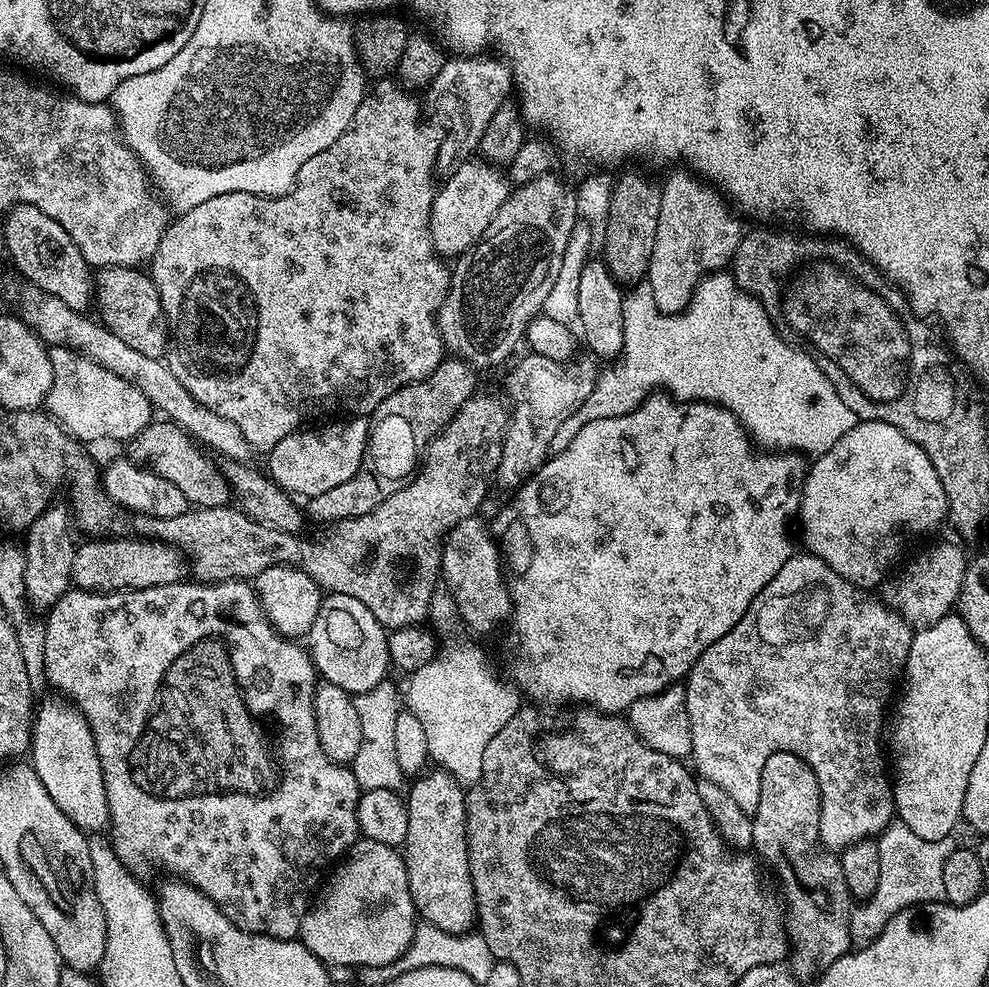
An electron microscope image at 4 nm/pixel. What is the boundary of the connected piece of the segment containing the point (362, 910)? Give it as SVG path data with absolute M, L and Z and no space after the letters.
M360 838L338 867L324 893L304 913L300 943L328 966L341 964L352 970L394 962L410 946L418 923L403 855L391 844Z

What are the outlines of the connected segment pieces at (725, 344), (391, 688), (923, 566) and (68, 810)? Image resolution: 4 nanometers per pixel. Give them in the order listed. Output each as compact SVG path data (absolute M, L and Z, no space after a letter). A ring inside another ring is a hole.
M721 270L703 277L682 312L664 312L656 307L647 283L637 283L633 288L636 289L625 295L622 310L624 351L615 363L605 367L608 368L605 372L603 369L597 375L594 390L590 390L588 397L580 401L564 419L562 426L554 430L548 456L556 456L566 450L574 434L578 434L586 422L630 414L641 400L647 400L657 390L664 389L667 395L676 400L705 400L719 408L728 408L730 414L738 418L753 445L764 450L795 450L815 458L830 450L830 446L834 446L842 434L850 434L850 430L858 423L854 410L850 410L850 406L838 398L838 390L834 390L830 378L822 374L818 362L814 362L814 358L797 345L785 340L777 332L759 300L744 291L727 271Z
M386 678L374 690L359 693L355 697L358 710L358 722L362 722L362 746L351 762L354 778L365 792L370 790L390 790L400 792L405 787L404 771L398 766L398 757L394 754L394 722L402 710L402 692ZM404 784L404 785L403 785Z
M936 544L918 553L904 569L901 567L895 574L889 575L882 585L884 603L889 608L895 608L913 626L933 624L949 615L957 607L964 571L968 568L966 555L959 548L961 545L956 544Z
M56 694L41 704L39 701L32 721L30 763L38 778L42 778L46 794L58 802L58 810L69 816L81 830L100 834L109 827L108 799L98 750L86 718L75 704Z

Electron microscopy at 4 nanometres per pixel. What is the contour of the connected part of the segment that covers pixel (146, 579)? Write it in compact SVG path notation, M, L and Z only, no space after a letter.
M120 534L115 538L88 538L85 541L77 547L76 560L72 563L75 587L84 592L129 592L135 588L179 584L185 579L185 557L165 540Z

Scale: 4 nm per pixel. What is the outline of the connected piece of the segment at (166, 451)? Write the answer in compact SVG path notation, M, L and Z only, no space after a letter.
M167 418L157 419L143 428L133 440L127 441L126 448L127 459L145 465L151 472L158 474L158 478L166 478L166 482L174 482L174 486L182 490L189 505L222 508L233 499L232 487L228 485L221 465L216 465L210 458L212 456L189 433Z

